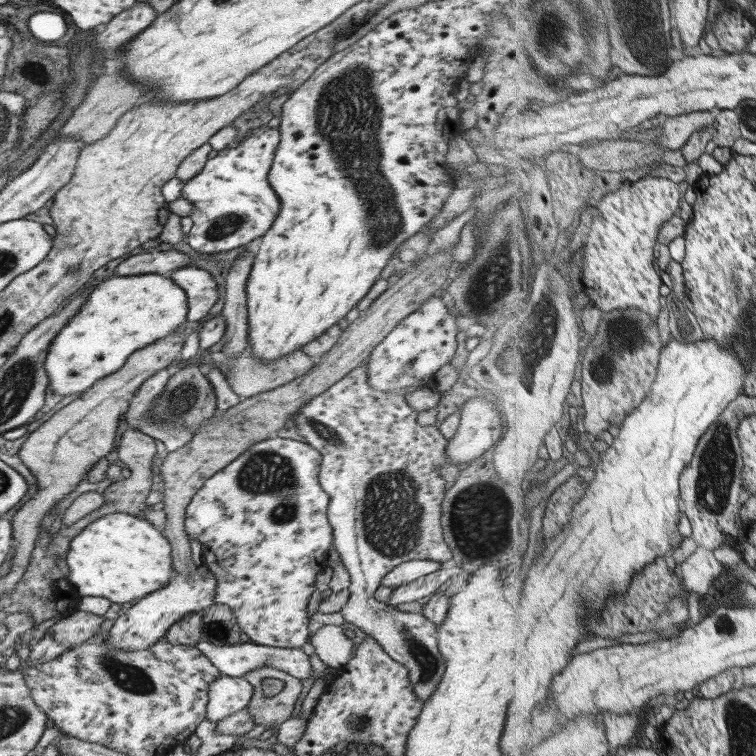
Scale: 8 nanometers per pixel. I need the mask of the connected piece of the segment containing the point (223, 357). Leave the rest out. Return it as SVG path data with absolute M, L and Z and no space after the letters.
M244 347L244 351L240 351L238 357L228 357L226 351L218 351L207 356L218 364L222 374L228 381L230 388L241 398L248 398L267 390L274 390L279 386L292 382L295 378L302 376L308 372L314 364L315 360L308 356L301 348L296 349L288 354L284 354L270 361L262 361L256 355L252 355L252 347Z

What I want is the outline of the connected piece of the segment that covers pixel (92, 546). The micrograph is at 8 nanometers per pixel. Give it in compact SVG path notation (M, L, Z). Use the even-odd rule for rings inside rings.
M114 511L114 513L94 519L80 533L76 534L75 538L72 538L66 553L66 564L70 570L67 579L76 588L80 597L103 596L108 598L112 604L123 605L130 601L134 604L138 599L168 585L168 581L172 580L175 570L172 566L171 551L171 545L163 533L145 518Z

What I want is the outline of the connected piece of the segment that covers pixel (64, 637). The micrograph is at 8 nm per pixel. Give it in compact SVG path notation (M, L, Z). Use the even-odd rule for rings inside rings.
M77 609L60 618L56 624L48 628L48 631L52 631L52 635L64 647L71 648L92 638L102 628L104 622L105 615L100 616Z

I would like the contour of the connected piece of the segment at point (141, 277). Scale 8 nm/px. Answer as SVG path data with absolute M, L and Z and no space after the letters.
M138 274L128 276L114 276L104 279L98 284L92 294L84 300L84 304L68 319L68 323L58 331L48 345L44 370L48 374L50 388L60 397L70 396L76 392L83 392L90 388L100 378L114 373L120 369L128 356L146 346L154 343L156 338L162 338L172 330L182 326L187 321L188 298L186 292L180 290L172 280L160 274Z

